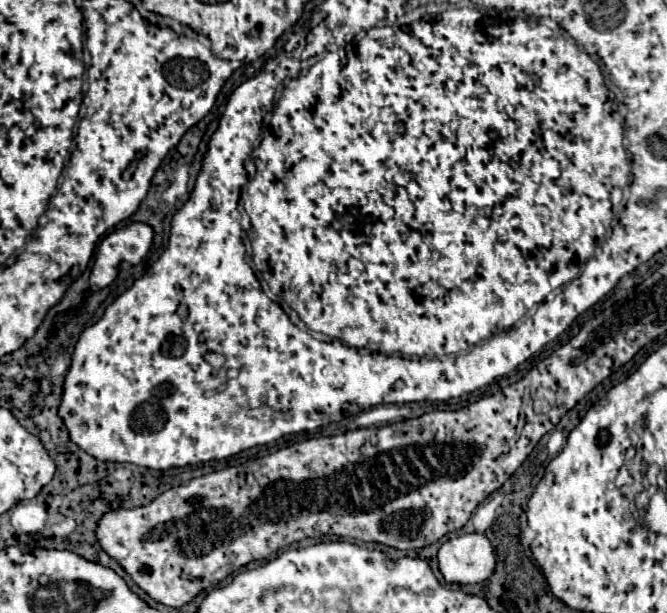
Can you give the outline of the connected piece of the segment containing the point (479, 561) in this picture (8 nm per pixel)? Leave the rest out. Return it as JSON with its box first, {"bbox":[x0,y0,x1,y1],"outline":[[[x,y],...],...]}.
{"bbox":[437,534,495,584],"outline":[[[461,534],[445,540],[437,552],[439,572],[447,584],[481,584],[495,568],[495,552],[483,534]]]}

